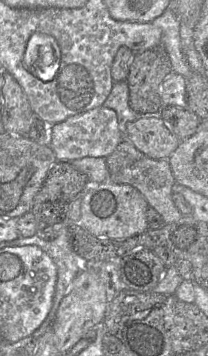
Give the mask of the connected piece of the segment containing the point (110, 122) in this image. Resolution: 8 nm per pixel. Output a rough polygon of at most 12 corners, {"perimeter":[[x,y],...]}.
{"perimeter":[[104,105],[49,127],[58,161],[106,158],[124,139]]}

